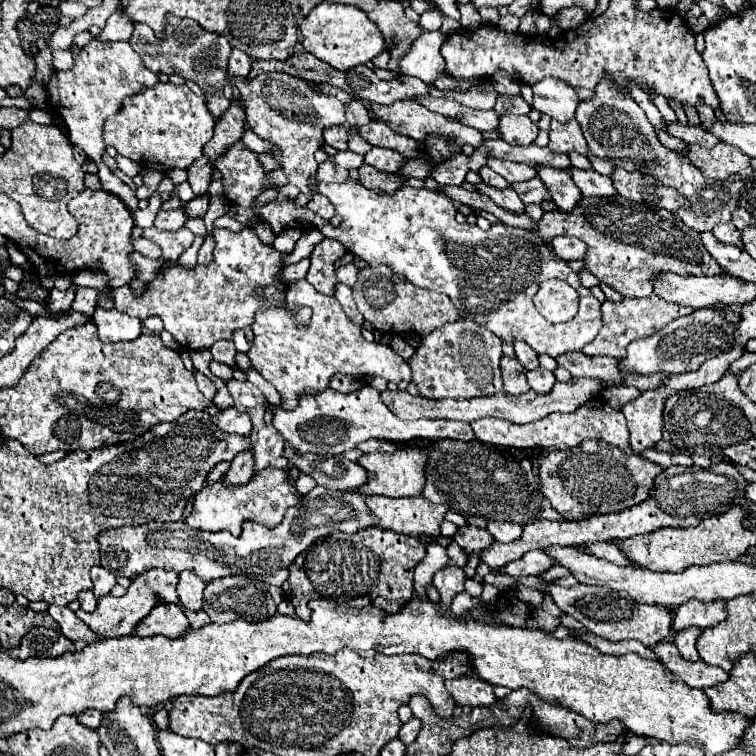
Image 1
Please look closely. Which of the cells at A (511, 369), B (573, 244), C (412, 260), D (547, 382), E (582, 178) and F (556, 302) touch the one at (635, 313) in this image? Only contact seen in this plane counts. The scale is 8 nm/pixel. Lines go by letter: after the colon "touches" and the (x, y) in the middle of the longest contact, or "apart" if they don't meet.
A: apart
B: apart
C: touches (599, 330)
D: apart
E: apart
F: apart

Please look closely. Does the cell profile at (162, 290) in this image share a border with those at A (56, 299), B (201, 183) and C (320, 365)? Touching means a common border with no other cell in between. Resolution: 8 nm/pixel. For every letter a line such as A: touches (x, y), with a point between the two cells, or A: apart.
A: apart
B: apart
C: touches (273, 307)

